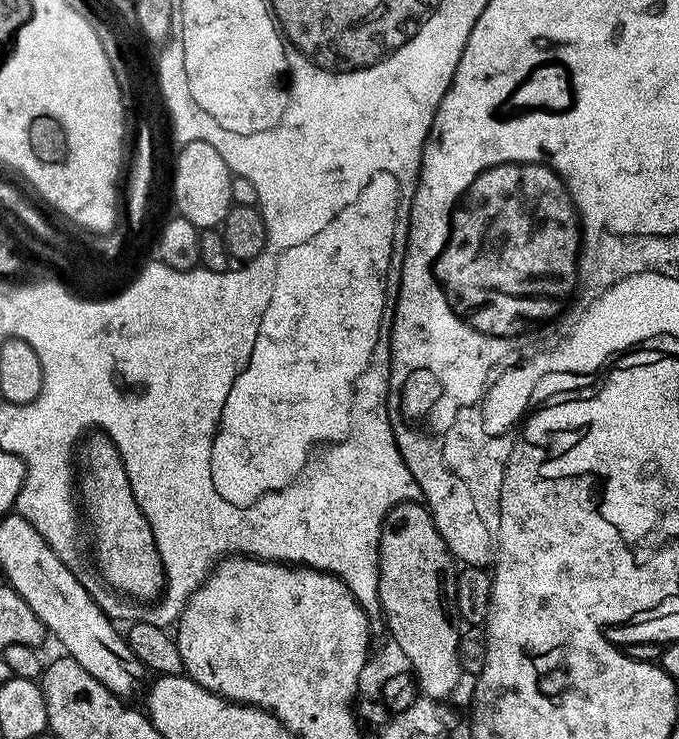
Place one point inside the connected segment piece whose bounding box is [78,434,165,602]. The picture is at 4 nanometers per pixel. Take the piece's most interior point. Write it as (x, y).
(127, 557)

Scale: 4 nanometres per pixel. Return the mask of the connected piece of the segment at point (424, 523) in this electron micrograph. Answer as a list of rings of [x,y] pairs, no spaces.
[[[413,502],[399,504],[388,512],[380,531],[380,573],[378,574],[378,598],[383,623],[388,623],[387,635],[398,645],[409,658],[411,671],[419,691],[427,699],[443,701],[460,684],[462,669],[458,642],[461,629],[456,628],[458,620],[456,608],[456,580],[458,564],[452,552],[446,546],[438,526],[423,503]]]

